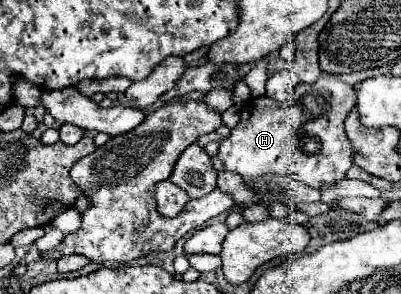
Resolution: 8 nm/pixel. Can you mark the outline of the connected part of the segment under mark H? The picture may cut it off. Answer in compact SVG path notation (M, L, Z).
M321 73L315 83L299 83L293 97L277 103L269 97L249 99L241 109L241 121L227 139L219 143L219 159L227 171L239 173L247 185L255 175L283 173L321 189L325 183L345 179L351 167L351 143L345 135L345 119L355 105L355 89L335 75Z

